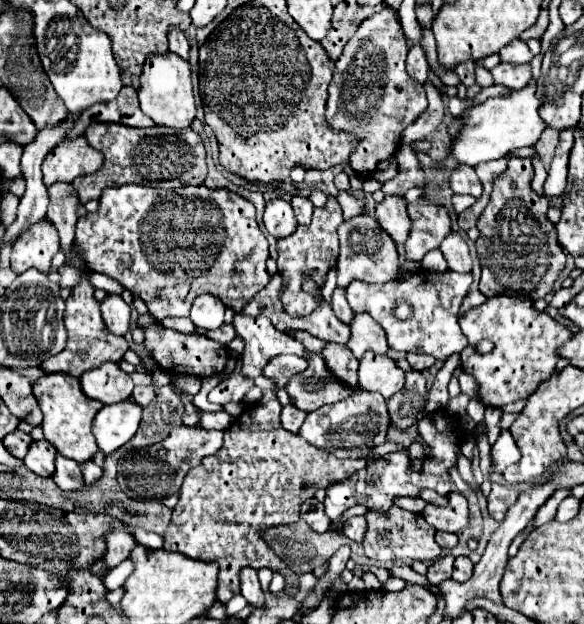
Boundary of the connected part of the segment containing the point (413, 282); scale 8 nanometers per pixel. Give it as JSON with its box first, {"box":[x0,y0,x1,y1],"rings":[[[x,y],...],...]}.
{"box":[347,270,471,362],"rings":[[[421,270],[409,280],[391,280],[385,284],[351,282],[351,286],[347,286],[347,300],[355,312],[367,312],[383,326],[389,348],[397,352],[431,354],[445,362],[451,354],[459,354],[467,346],[467,338],[463,338],[459,328],[457,312],[471,282],[471,274],[447,270],[441,272],[439,280],[439,274]]]}

